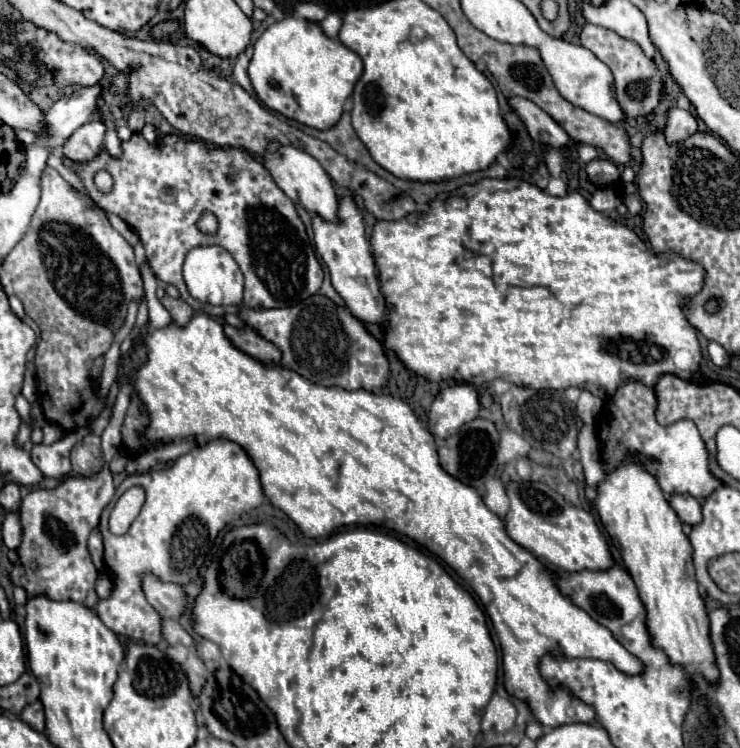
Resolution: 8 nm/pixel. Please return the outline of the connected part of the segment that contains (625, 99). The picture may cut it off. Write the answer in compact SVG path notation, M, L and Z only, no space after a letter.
M586 24L580 32L580 44L584 48L588 48L590 52L594 52L612 70L614 92L616 92L618 104L620 104L626 118L646 116L658 106L660 90L662 90L660 72L658 72L656 64L644 56L642 48L634 40L626 40L626 38L614 34L612 30L606 30L606 28L600 28L594 24Z

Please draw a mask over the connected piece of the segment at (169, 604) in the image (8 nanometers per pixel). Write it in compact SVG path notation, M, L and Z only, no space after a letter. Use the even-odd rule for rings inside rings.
M146 576L144 592L148 602L160 612L162 618L178 620L186 612L186 592L176 584L160 582L154 576Z

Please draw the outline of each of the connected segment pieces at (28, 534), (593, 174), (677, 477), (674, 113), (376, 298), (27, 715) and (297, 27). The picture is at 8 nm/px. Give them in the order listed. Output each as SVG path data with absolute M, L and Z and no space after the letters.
M106 464L90 478L66 476L56 488L34 488L28 492L22 502L24 510L20 510L24 536L18 554L22 564L12 568L12 582L24 586L28 596L46 594L54 600L74 600L94 608L98 602L94 592L98 570L90 560L86 540L90 530L98 526L100 512L112 496L114 484Z
M598 160L598 162L592 162L586 166L586 172L588 172L588 178L594 182L594 184L610 184L610 182L616 182L620 178L620 172L614 164L606 162L606 160Z
M626 380L616 390L596 424L604 472L616 470L628 456L632 456L658 480L666 494L690 494L700 500L706 498L710 490L720 486L720 482L708 470L708 452L698 428L690 420L678 420L670 426L660 426L654 418L654 410L654 388L646 386L644 382Z
M678 106L668 112L666 128L664 128L664 138L668 144L678 144L690 138L696 132L696 120L690 112L680 110Z
M342 196L338 198L338 222L328 222L322 216L314 214L312 216L312 228L314 228L314 242L320 258L330 270L332 276L332 286L336 292L344 298L348 310L364 322L370 324L380 324L386 314L384 298L378 288L376 280L376 266L372 260L372 254L368 254L370 246L364 236L364 216L352 196Z
M40 700L28 704L28 706L22 710L20 718L22 718L26 724L30 724L34 730L44 732L44 708L42 708L42 702L40 702Z
M294 16L268 26L256 40L250 60L250 80L258 100L270 110L318 130L336 126L360 74L362 60L358 54L328 38L316 22Z

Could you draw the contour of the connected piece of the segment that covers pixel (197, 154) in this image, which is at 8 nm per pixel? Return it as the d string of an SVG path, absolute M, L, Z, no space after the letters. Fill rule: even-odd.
M132 134L130 140L122 142L120 158L114 158L102 148L88 162L74 162L66 156L62 156L62 162L78 174L88 194L104 212L120 216L138 234L156 278L174 284L180 298L194 310L204 310L218 318L224 312L238 312L236 306L212 306L188 294L182 278L182 262L188 250L204 244L218 244L234 256L246 280L246 306L294 306L322 286L322 266L294 202L280 192L268 170L244 150L208 148L202 140L182 138L180 134L164 134L162 142L156 140L156 144L150 144L142 134ZM98 170L112 174L114 190L110 194L102 194L94 186L94 174ZM204 212L212 212L218 220L214 234L204 234L196 226Z

